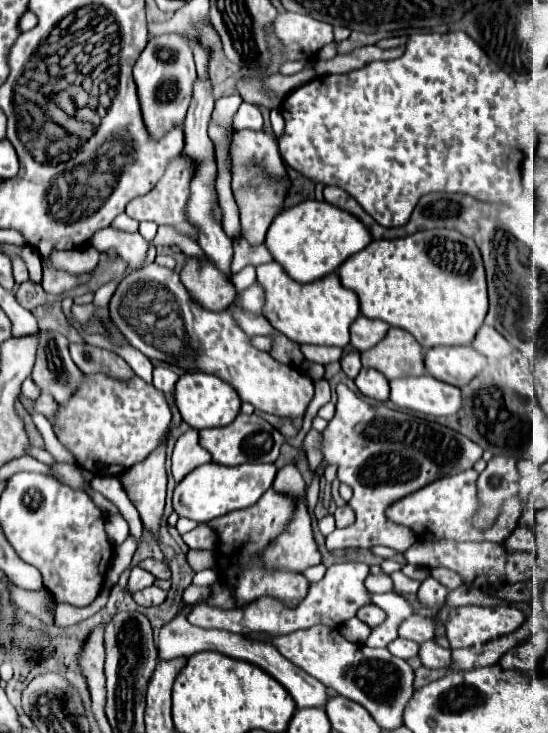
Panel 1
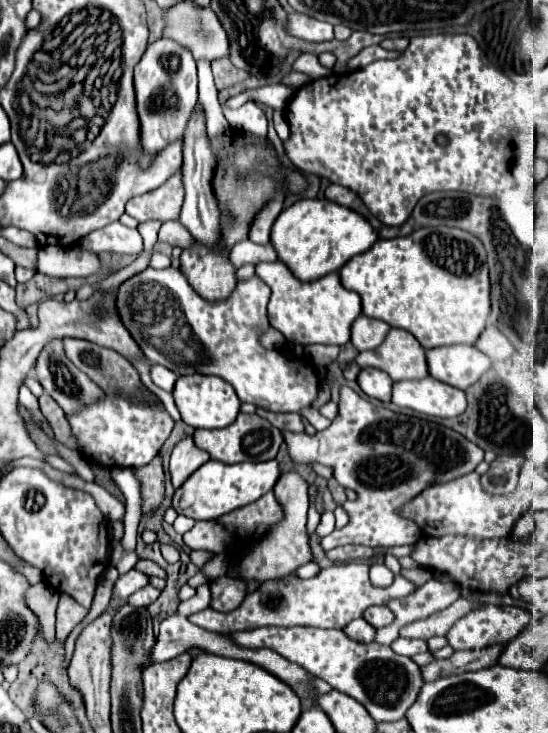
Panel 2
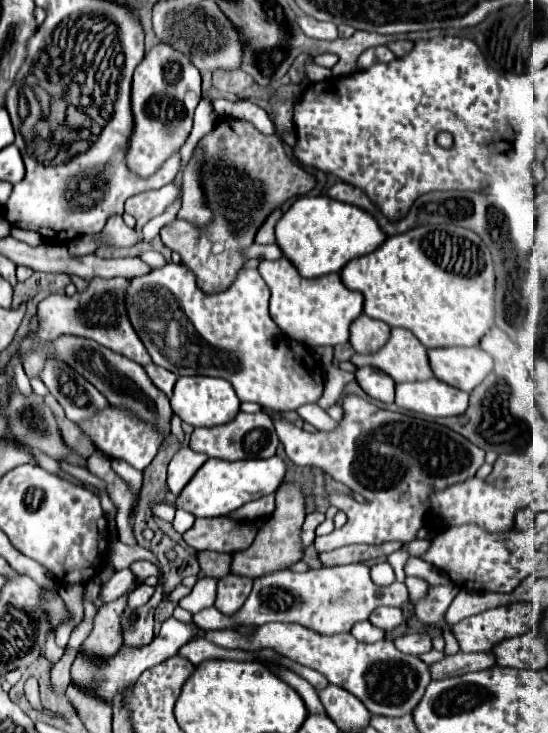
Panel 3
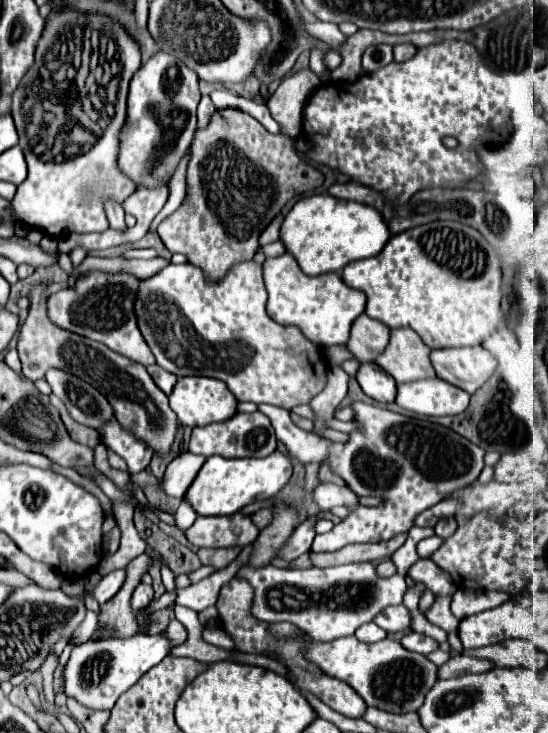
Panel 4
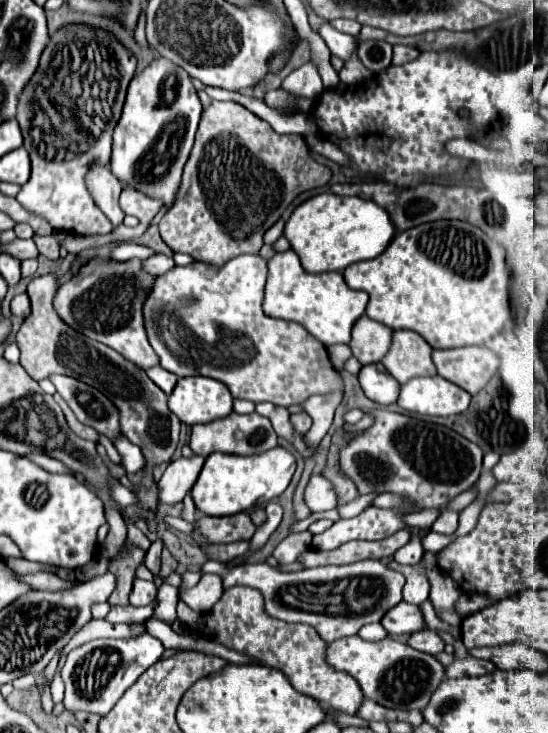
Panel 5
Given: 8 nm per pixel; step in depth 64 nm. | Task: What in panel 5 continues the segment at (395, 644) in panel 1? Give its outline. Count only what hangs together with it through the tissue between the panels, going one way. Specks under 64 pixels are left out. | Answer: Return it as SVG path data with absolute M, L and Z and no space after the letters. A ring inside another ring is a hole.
M420 630L408 638L408 646L418 648L420 652L426 654L438 654L444 650L444 642L430 630Z

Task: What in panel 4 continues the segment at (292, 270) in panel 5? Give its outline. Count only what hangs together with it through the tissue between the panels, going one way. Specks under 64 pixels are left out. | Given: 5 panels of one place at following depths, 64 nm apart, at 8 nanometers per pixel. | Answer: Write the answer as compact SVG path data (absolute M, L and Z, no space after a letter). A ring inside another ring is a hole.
M290 254L266 258L266 262L262 264L262 272L268 290L268 314L272 320L284 326L300 328L300 332L320 348L348 342L350 326L366 306L364 292L346 286L340 274L306 276Z

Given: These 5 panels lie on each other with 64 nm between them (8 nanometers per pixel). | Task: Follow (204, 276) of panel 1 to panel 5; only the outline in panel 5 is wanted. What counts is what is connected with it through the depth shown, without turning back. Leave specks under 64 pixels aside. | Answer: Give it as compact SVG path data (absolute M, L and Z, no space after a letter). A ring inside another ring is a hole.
M212 102L210 108L206 108L202 112L202 120L200 120L200 126L198 126L198 132L196 132L196 140L194 140L194 146L192 146L192 152L190 152L190 158L184 166L184 174L182 174L182 184L180 184L180 192L178 192L178 200L176 204L162 216L158 228L160 228L160 236L162 240L172 248L172 252L184 252L188 256L192 256L196 262L204 262L204 264L212 264L212 266L222 266L226 264L228 260L232 260L234 256L240 256L240 254L258 254L258 250L262 248L262 236L264 232L282 216L282 212L288 208L288 204L302 192L306 190L312 190L312 188L320 188L324 184L328 184L330 180L330 170L322 164L318 164L316 160L310 158L310 152L308 152L308 146L304 142L304 138L300 134L276 134L264 120L260 120L258 116L254 116L252 112L248 112L244 106L236 104L236 102Z

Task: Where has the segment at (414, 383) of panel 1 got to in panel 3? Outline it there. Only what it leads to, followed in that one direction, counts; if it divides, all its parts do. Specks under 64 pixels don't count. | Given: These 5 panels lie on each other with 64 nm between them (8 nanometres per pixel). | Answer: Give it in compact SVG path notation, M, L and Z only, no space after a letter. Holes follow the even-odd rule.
M436 378L396 384L396 406L426 416L460 416L468 408L468 394Z

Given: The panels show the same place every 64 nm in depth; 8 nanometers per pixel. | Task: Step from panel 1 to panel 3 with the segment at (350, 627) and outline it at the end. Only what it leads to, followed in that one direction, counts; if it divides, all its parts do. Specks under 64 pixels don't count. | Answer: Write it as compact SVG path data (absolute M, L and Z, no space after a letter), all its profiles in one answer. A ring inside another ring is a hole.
M368 620L358 622L358 624L350 630L350 634L352 634L356 640L360 640L360 642L378 642L378 640L384 638L384 630L372 626Z

